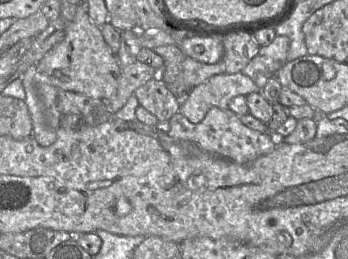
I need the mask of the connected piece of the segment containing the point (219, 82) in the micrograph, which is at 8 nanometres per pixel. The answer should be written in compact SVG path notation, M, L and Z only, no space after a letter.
M243 72L223 73L211 76L204 82L192 88L180 101L180 112L192 123L201 122L212 107L227 109L229 101L237 95L248 95L258 91L255 82Z

